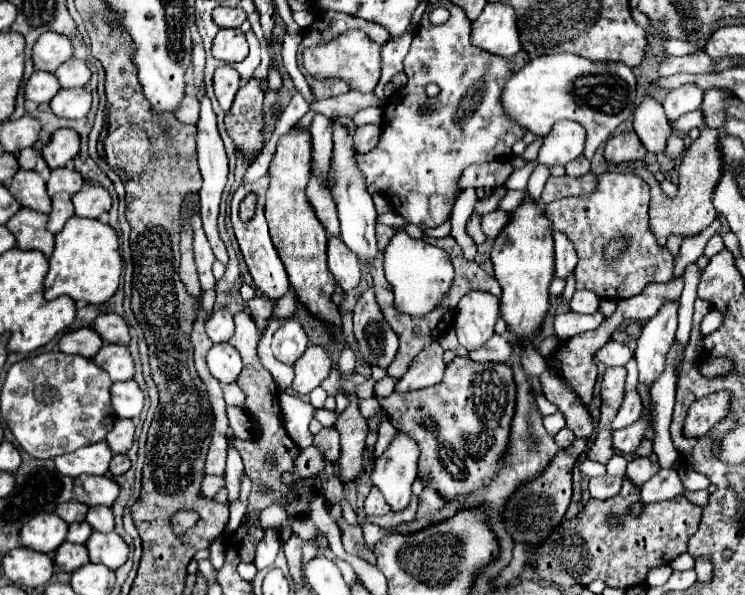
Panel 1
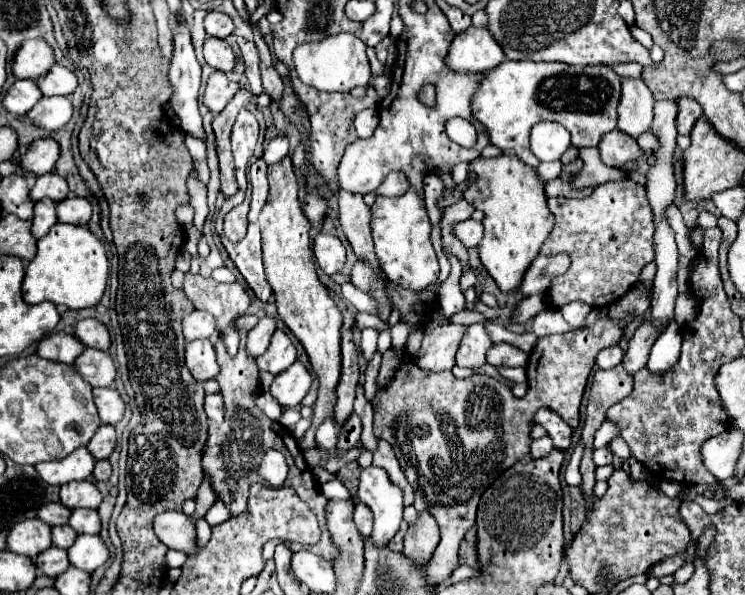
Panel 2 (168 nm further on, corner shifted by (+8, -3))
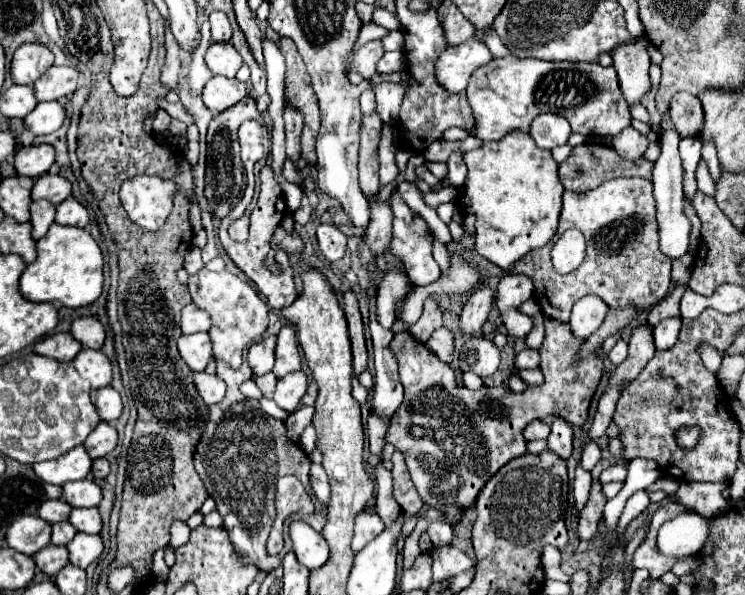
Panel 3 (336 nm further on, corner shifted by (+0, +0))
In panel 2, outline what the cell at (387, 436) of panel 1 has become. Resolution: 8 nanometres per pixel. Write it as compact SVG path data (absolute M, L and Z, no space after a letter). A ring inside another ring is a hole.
M378 439L378 447L376 447L376 451L374 451L374 461L372 461L372 465L386 469L388 475L390 475L390 479L392 479L392 483L396 483L396 485L400 485L400 487L404 489L404 505L410 505L410 503L414 501L412 487L408 485L408 481L406 481L400 465L398 465L398 459L396 459L392 447L388 445L388 441L380 441L380 439Z

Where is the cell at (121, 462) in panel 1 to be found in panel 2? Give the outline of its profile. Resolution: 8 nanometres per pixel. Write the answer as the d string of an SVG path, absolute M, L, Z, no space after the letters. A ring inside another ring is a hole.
M96 461L96 467L94 467L94 477L96 477L96 481L108 481L108 477L110 477L110 473L112 473L112 465L110 465L110 461Z

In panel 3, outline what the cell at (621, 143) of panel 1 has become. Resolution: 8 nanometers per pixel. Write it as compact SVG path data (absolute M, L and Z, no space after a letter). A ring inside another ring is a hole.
M632 126L624 128L620 134L614 136L612 140L612 148L626 160L636 160L640 156L644 156L644 152L648 150L650 140L646 136L642 136L640 132L636 132Z

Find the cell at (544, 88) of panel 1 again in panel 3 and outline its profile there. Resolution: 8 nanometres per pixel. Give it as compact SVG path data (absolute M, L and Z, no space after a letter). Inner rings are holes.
M514 56L490 60L472 74L466 94L476 120L474 136L484 142L500 140L516 128L528 132L534 116L542 112L564 116L572 130L584 136L618 134L632 120L620 94L616 70L588 62L544 62Z

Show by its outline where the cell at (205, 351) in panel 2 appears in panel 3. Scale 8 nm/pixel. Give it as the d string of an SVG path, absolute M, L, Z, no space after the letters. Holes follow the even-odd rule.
M196 332L196 334L188 334L188 336L180 336L178 338L178 352L180 358L188 364L188 368L192 370L204 370L208 360L212 358L212 344L206 332Z

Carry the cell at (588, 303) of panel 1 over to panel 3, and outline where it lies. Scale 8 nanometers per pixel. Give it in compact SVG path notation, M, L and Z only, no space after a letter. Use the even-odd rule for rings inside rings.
M588 294L584 298L580 298L574 308L572 308L572 316L570 316L570 330L578 340L586 340L592 332L596 332L608 312L608 304L598 298L596 294Z

